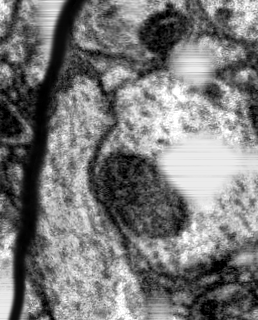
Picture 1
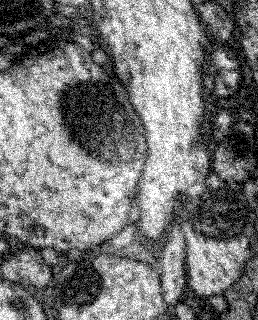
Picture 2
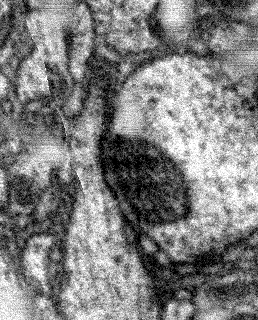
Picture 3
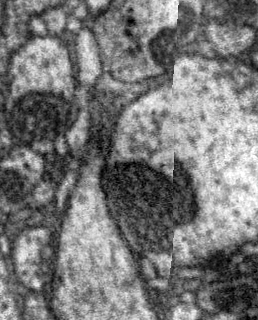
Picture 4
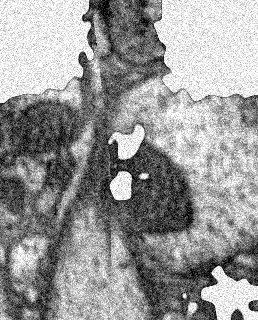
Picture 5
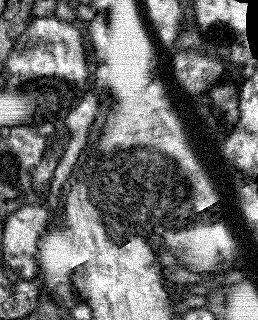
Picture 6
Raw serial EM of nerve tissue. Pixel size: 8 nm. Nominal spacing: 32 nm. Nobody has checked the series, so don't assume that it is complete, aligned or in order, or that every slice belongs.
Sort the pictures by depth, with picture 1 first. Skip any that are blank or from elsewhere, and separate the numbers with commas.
1, 2, 3, 4, 5, 6

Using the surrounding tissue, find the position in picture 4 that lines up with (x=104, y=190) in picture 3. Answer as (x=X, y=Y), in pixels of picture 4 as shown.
(x=108, y=217)

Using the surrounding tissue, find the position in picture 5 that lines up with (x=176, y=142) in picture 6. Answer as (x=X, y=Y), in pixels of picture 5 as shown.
(x=163, y=140)

